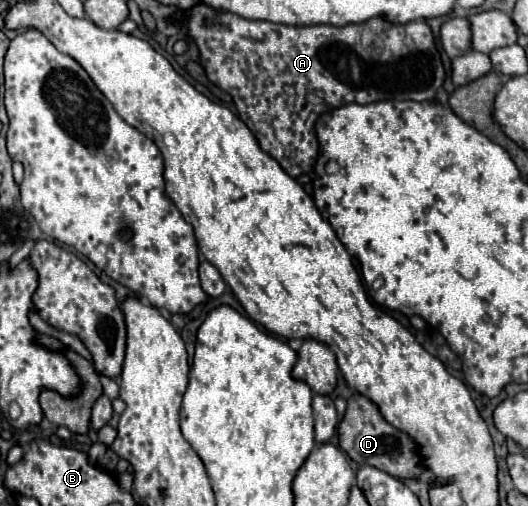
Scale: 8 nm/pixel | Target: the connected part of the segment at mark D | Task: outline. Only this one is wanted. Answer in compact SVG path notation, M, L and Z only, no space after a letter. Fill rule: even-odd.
M355 393L349 401L347 401L347 411L343 415L343 419L337 425L337 435L339 435L339 447L357 463L357 465L371 465L377 467L393 477L399 479L407 479L407 477L417 477L423 469L419 467L419 453L415 443L409 439L407 433L395 429L393 425L389 425L383 415L379 413L379 407Z

